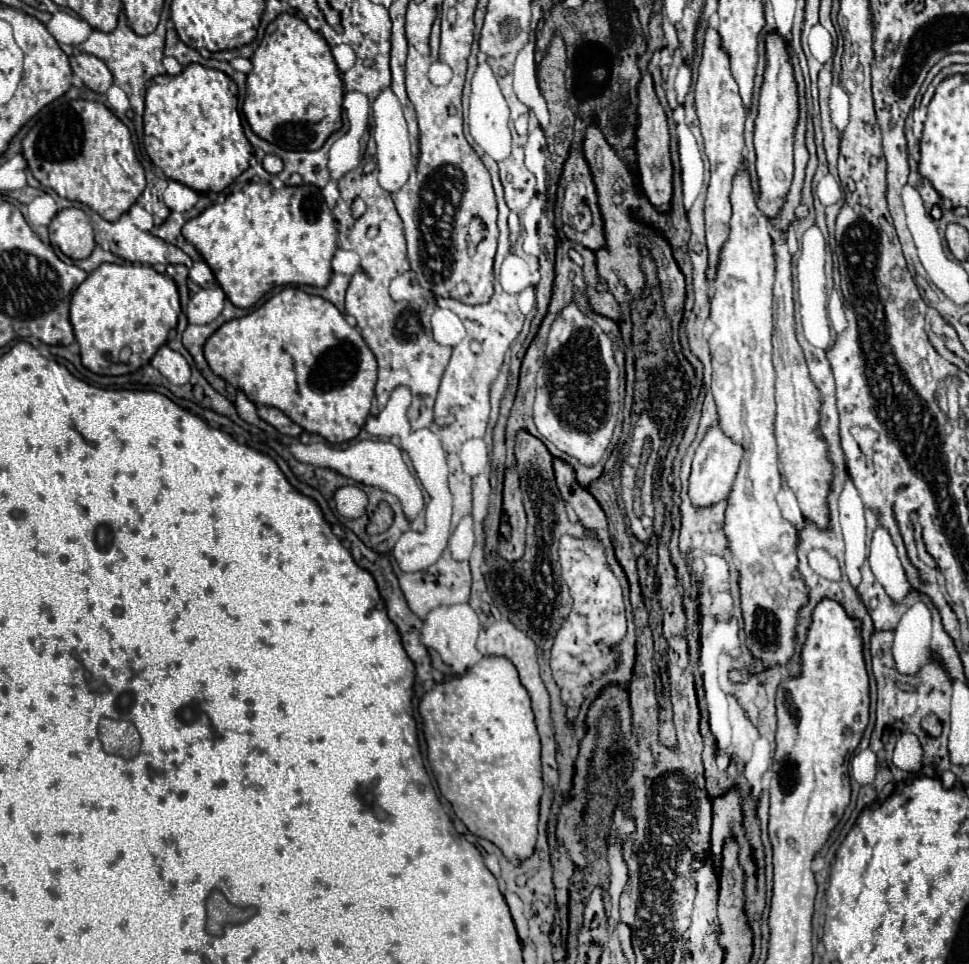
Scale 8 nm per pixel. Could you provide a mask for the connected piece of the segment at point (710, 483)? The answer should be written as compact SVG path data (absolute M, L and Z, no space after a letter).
M711 427L709 433L705 435L705 439L701 441L701 445L695 451L693 463L691 463L691 475L689 475L689 499L691 505L697 509L703 507L711 507L719 501L723 501L731 487L733 487L733 479L737 477L737 469L743 457L743 447L733 443L729 437L725 437L725 433L721 431L721 427Z

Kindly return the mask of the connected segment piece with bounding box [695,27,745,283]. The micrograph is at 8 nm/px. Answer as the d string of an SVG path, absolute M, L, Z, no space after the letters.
M707 29L705 35L705 47L703 47L703 59L699 65L699 77L695 83L695 105L697 105L697 117L701 121L701 133L705 141L705 153L711 163L711 181L705 201L705 221L707 221L707 249L709 249L709 269L707 269L707 281L711 283L717 273L717 263L721 255L721 247L725 239L729 237L729 219L731 219L731 187L737 171L741 171L745 155L745 143L743 143L743 125L745 125L745 109L737 91L737 83L731 77L729 71L729 59L727 53L721 49L721 39L715 29Z

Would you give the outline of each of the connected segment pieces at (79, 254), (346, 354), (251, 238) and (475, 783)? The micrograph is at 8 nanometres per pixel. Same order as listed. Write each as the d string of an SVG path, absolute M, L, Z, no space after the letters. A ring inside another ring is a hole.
M77 207L63 209L49 225L49 239L69 259L87 259L95 247L91 219Z
M295 287L279 291L253 313L221 325L205 343L205 359L215 375L223 377L235 389L241 389L249 401L285 411L293 423L325 437L329 443L355 439L375 399L377 361L359 329L351 327L333 303Z
M249 182L241 191L229 195L223 203L215 203L205 209L199 217L189 219L183 225L183 237L195 245L215 273L221 289L227 299L241 309L255 305L263 293L273 285L313 285L325 287L331 279L331 259L337 251L337 229L335 219L325 203L321 189L315 185L289 187L283 185L275 189L273 185L263 182Z
M489 655L489 657L481 657L479 663L475 663L473 667L469 667L463 675L449 675L445 677L441 683L435 683L431 691L427 691L419 703L419 715L421 719L425 719L425 739L427 739L427 761L433 769L433 775L437 779L437 787L441 791L441 795L453 805L455 815L467 825L467 829L483 839L489 839L491 843L495 843L503 855L509 861L523 861L527 857L533 855L535 849L535 841L537 841L537 819L539 819L539 799L543 795L543 781L541 781L541 745L539 745L539 735L535 729L535 719L533 719L533 711L531 711L531 703L529 703L529 693L525 691L525 687L521 685L519 677L517 677L517 669L513 667L513 663L509 663L509 659L499 657L499 655Z

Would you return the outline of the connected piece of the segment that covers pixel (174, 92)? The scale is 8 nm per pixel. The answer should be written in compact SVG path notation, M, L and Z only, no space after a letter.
M199 63L187 65L179 75L157 75L147 89L144 109L143 145L151 161L163 169L167 179L179 181L197 193L223 191L247 167L251 159L251 143L247 141L238 110L238 88L223 71L207 69Z

